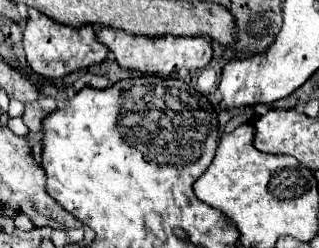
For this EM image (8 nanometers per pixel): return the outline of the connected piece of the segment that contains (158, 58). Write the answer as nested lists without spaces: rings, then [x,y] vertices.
[[[101,28],[97,32],[99,42],[103,42],[115,56],[117,64],[127,70],[137,70],[141,74],[153,74],[153,76],[169,76],[177,72],[179,68],[205,68],[211,62],[211,42],[209,38],[203,36],[193,36],[193,38],[175,38],[175,36],[135,36],[127,34],[123,30],[113,30],[113,28]]]

